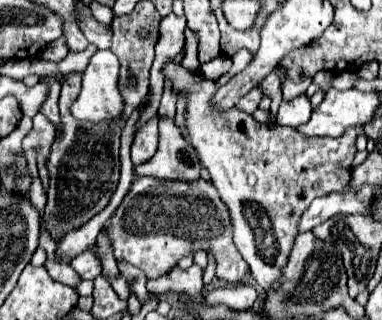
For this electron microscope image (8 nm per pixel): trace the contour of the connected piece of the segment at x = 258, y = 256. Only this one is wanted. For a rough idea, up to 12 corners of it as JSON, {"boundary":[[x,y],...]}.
{"boundary":[[173,60],[233,242],[277,290],[313,198],[351,180],[359,128],[301,138]]}

